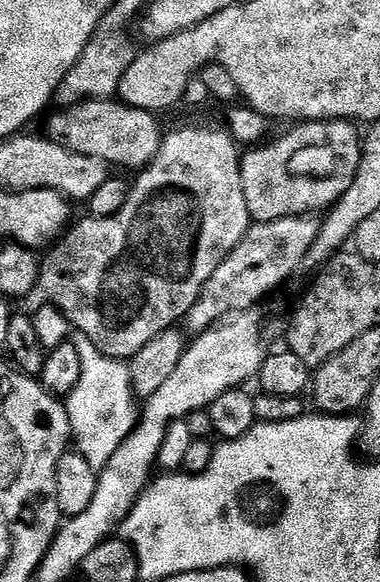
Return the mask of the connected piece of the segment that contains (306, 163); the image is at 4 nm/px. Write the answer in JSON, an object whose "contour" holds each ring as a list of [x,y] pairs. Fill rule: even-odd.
{"contour":[[[317,119],[289,127],[273,147],[257,145],[245,150],[240,160],[242,193],[246,193],[246,209],[253,224],[327,212],[350,189],[358,173],[362,131],[355,122]]]}

